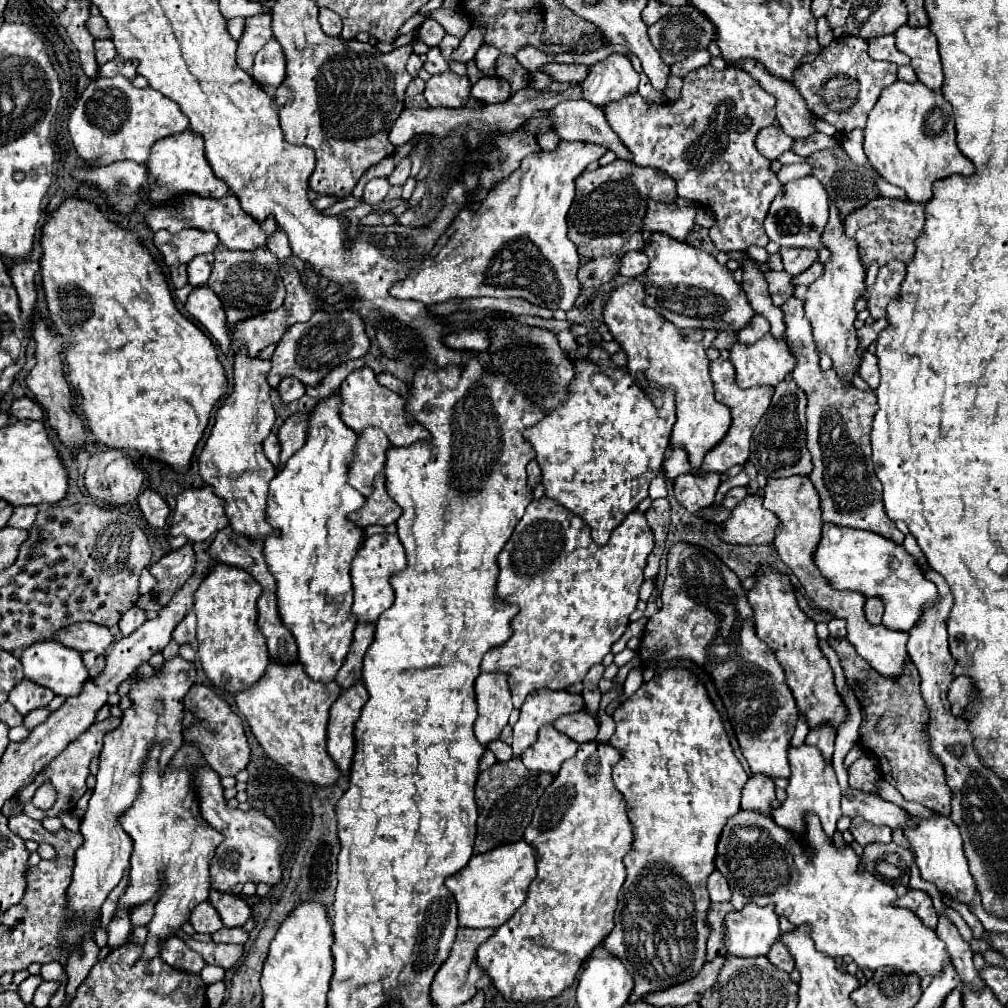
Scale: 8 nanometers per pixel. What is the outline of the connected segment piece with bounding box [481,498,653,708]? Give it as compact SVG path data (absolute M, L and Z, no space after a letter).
M549 498L533 500L525 516L517 522L509 542L497 556L499 578L495 598L505 604L517 604L519 614L513 618L513 636L499 648L483 656L481 672L505 672L513 696L513 706L521 708L527 694L533 690L567 690L573 682L581 682L593 664L603 662L611 646L623 636L629 616L639 600L639 586L643 584L643 568L653 550L653 534L645 516L637 510L611 532L607 546L591 542L591 532L585 522L567 508Z

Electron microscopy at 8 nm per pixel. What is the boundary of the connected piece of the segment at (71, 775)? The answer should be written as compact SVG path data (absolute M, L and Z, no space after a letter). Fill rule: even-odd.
M109 716L109 718L103 720L103 722L95 722L85 734L81 734L77 740L73 740L27 788L19 790L17 796L19 796L19 798L23 800L23 804L25 804L25 810L23 810L23 812L25 812L29 818L35 818L35 820L43 820L45 816L59 816L61 812L71 812L71 810L75 808L77 800L79 800L79 798L83 796L83 792L87 790L85 780L87 780L87 776L89 776L89 764L91 764L91 760L93 760L95 756L99 756L99 752L101 752L101 748L103 748L103 738L105 738L105 734L111 732L113 728L117 728L119 722L121 722L121 718L115 718L115 716ZM45 782L51 782L51 784L53 784L53 788L55 788L55 792L57 792L57 800L55 800L53 808L49 808L49 810L39 810L39 808L31 806L31 796L33 796L35 790L37 790L41 784L45 784Z

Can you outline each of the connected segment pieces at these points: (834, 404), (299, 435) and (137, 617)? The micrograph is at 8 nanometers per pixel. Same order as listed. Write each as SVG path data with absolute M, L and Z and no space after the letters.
M791 296L781 310L787 324L787 344L797 356L793 380L807 394L807 448L813 458L813 472L809 478L821 498L823 522L871 530L901 544L905 536L895 528L895 522L889 520L883 508L883 488L879 478L875 478L875 466L871 464L869 434L871 420L877 412L875 394L861 392L851 384L843 384L833 368L827 372L819 368L819 354L815 350L811 326L805 318L801 298Z
M293 414L289 416L283 426L277 432L279 436L279 444L281 444L281 456L279 456L279 464L277 468L281 470L287 460L295 454L295 450L299 450L305 444L307 438L307 414Z
M133 606L133 608L129 608L129 610L121 616L121 620L119 620L117 626L119 626L119 632L121 632L123 636L127 636L127 634L131 634L133 630L137 630L145 620L147 620L145 612L143 612L141 608Z

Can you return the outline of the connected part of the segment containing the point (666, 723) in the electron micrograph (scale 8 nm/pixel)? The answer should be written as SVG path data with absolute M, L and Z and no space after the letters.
M665 670L657 678L643 682L643 686L613 712L613 718L617 730L609 744L615 744L623 754L613 768L613 780L627 800L629 816L635 826L635 842L633 850L625 856L627 880L619 892L615 928L603 940L603 946L609 954L623 960L625 968L631 972L635 986L629 1004L635 1004L647 992L689 980L703 968L705 942L709 936L705 916L711 904L705 882L715 870L719 832L723 832L723 824L741 810L741 790L749 776L735 758L723 722L705 688L687 670Z

